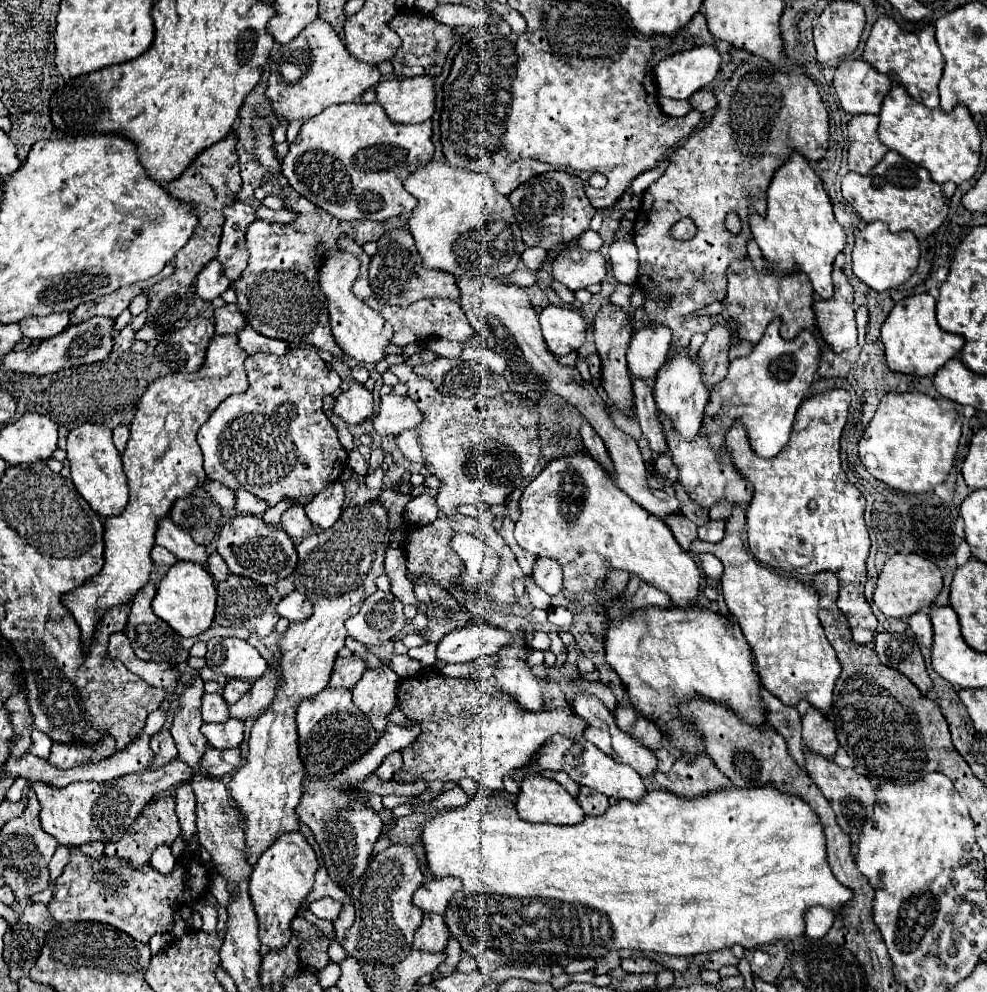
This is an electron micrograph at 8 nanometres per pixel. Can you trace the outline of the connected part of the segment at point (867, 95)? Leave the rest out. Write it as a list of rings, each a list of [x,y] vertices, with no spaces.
[[[845,59],[833,75],[833,85],[843,109],[851,115],[879,113],[883,97],[891,91],[891,79],[877,73],[863,59]]]

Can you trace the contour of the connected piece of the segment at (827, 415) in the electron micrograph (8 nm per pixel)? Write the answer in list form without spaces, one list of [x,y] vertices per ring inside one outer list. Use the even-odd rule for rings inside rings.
[[[829,389],[805,399],[797,409],[789,443],[769,461],[753,457],[741,425],[733,425],[725,445],[735,469],[753,485],[753,501],[747,507],[747,545],[753,557],[785,575],[833,571],[839,577],[837,607],[845,613],[853,639],[859,645],[869,645],[875,637],[877,619],[863,597],[865,559],[871,545],[863,521],[865,497],[847,481],[839,461],[839,439],[849,403],[851,397],[845,389]]]

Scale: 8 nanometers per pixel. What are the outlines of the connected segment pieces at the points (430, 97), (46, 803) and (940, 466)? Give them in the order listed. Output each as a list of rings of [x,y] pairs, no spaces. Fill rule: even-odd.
[[[431,75],[385,79],[377,87],[377,103],[395,123],[423,123],[435,113],[435,87]]]
[[[175,759],[165,769],[157,771],[135,771],[125,777],[105,781],[105,783],[71,783],[63,789],[53,789],[45,783],[31,783],[33,791],[41,803],[41,827],[45,833],[53,835],[59,845],[81,847],[89,841],[111,843],[119,841],[125,831],[133,825],[141,809],[157,795],[167,793],[171,787],[189,783],[193,779],[193,769],[183,761]]]
[[[887,393],[859,441],[859,457],[865,469],[891,489],[925,493],[947,479],[959,437],[961,419],[955,409],[945,411],[933,397],[923,393]]]

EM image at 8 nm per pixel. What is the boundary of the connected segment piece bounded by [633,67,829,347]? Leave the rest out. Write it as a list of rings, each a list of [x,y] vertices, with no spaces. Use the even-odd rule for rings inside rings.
[[[737,67],[735,73],[733,73],[733,77],[731,77],[729,81],[721,81],[721,83],[717,85],[717,91],[713,89],[713,95],[717,97],[717,107],[715,107],[713,117],[709,119],[709,123],[707,123],[703,129],[693,131],[693,133],[689,135],[687,143],[673,153],[667,171],[665,171],[655,183],[651,183],[651,185],[647,187],[647,191],[643,193],[643,199],[641,199],[639,217],[635,219],[635,221],[637,221],[637,227],[633,225],[633,243],[635,243],[637,251],[639,251],[639,273],[649,277],[649,283],[639,283],[639,287],[641,287],[643,293],[645,293],[645,301],[643,301],[641,309],[649,315],[649,321],[651,321],[653,325],[665,325],[665,327],[669,327],[669,329],[673,331],[673,345],[675,345],[675,347],[687,347],[687,345],[689,345],[689,339],[691,339],[695,333],[707,333],[707,331],[709,331],[711,327],[715,327],[715,325],[723,325],[723,327],[731,329],[725,319],[713,319],[713,315],[697,317],[697,311],[701,311],[703,307],[711,305],[713,301],[723,301],[723,299],[725,299],[727,267],[729,267],[729,263],[731,263],[733,259],[745,259],[745,257],[747,257],[747,241],[751,239],[749,207],[755,207],[755,211],[757,211],[759,215],[765,215],[765,209],[767,209],[767,197],[765,197],[765,195],[767,195],[767,187],[769,187],[775,171],[791,157],[793,151],[799,153],[799,155],[803,155],[807,161],[821,161],[821,159],[825,157],[825,153],[827,153],[827,147],[829,147],[829,119],[827,119],[827,109],[825,109],[825,105],[823,105],[823,101],[821,101],[821,95],[819,95],[817,85],[815,85],[807,75],[803,75],[799,67],[795,67],[791,73],[779,73],[779,75],[771,75],[771,77],[739,77],[739,67]],[[729,211],[737,211],[737,213],[741,215],[743,231],[741,231],[739,235],[731,235],[731,233],[725,229],[725,215],[727,215]],[[685,217],[695,223],[697,233],[695,233],[689,241],[675,241],[675,239],[669,235],[669,233],[671,233],[671,227],[673,227],[677,221],[685,219]],[[665,295],[671,295],[671,297],[675,297],[675,299],[673,299],[671,303],[665,303],[663,299],[659,299],[659,297],[665,297]]]

